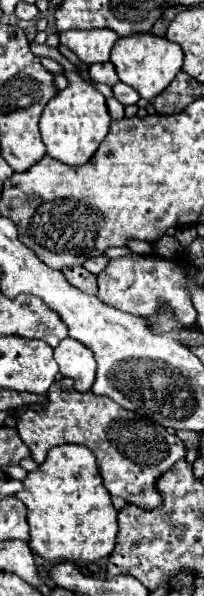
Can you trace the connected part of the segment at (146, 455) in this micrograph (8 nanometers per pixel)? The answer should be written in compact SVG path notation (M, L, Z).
M52 384L52 388L48 390L48 404L44 408L44 412L22 412L18 414L18 434L24 440L24 444L30 448L32 458L36 464L42 464L48 456L48 450L52 450L54 446L60 444L84 444L86 448L90 448L94 452L94 456L98 458L100 464L100 474L104 478L104 484L108 488L108 492L112 496L124 498L128 504L136 504L144 510L154 510L160 508L162 504L162 494L156 490L156 482L158 478L168 472L180 458L186 456L186 446L184 442L170 434L166 428L162 428L160 424L136 414L136 412L128 412L124 408L120 408L114 400L110 400L108 396L96 396L92 392L62 392L62 388L56 388L56 384Z

